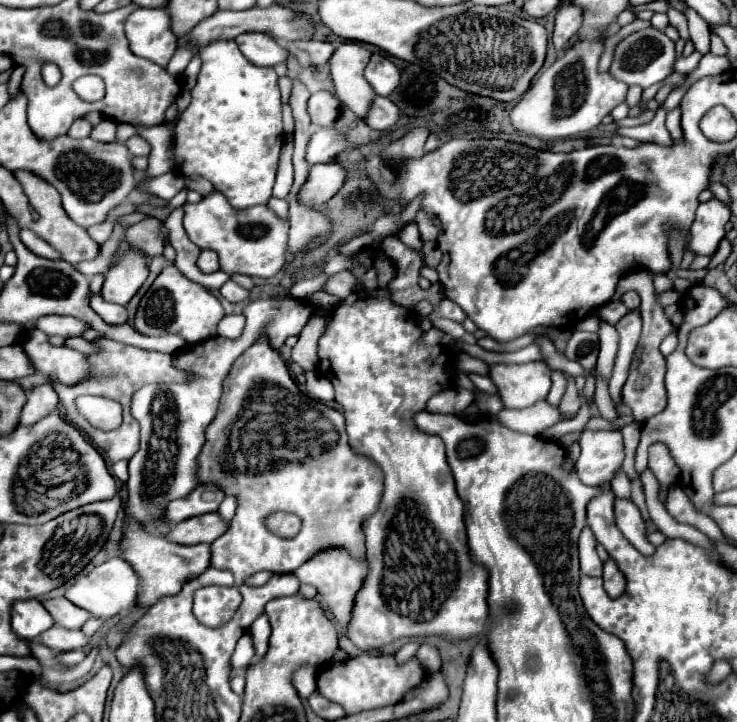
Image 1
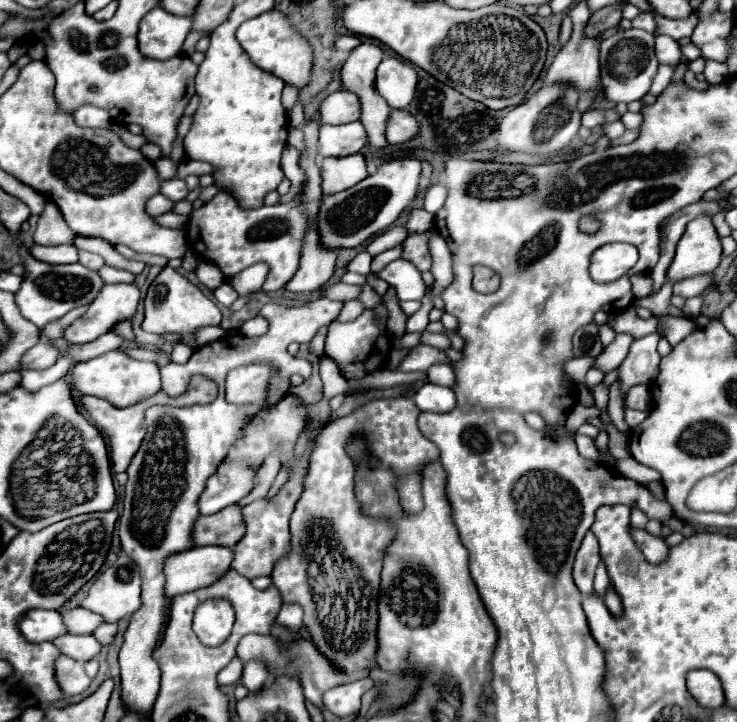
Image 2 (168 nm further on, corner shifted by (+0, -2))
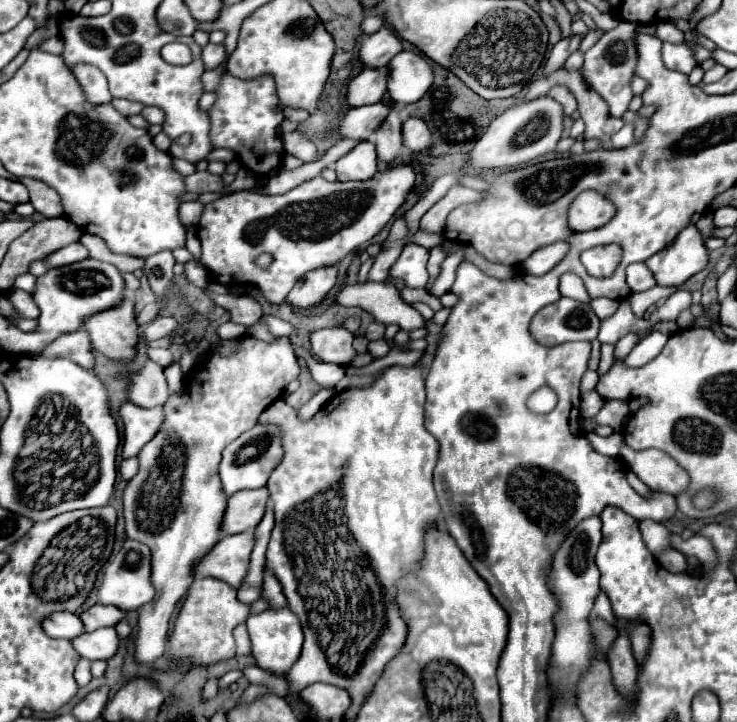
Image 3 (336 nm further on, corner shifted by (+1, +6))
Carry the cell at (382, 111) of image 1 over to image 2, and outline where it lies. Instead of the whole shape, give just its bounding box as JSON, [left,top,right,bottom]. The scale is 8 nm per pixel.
[388,111,418,145]

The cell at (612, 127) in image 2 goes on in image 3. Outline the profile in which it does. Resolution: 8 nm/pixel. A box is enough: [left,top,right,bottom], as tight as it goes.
[523,67,625,147]

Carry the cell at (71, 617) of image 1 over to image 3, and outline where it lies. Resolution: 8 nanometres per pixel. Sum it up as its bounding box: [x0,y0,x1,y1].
[79,605,125,631]

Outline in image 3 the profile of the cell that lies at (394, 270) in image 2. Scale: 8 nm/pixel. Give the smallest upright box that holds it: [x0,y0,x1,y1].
[389,243,429,289]

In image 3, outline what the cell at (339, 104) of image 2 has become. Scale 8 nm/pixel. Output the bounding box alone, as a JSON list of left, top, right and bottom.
[345,67,387,107]

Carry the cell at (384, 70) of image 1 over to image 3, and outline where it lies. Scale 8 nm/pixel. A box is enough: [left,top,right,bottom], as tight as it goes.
[387,51,433,103]

